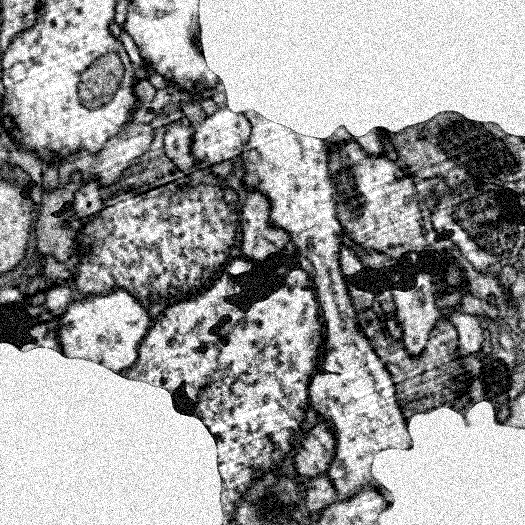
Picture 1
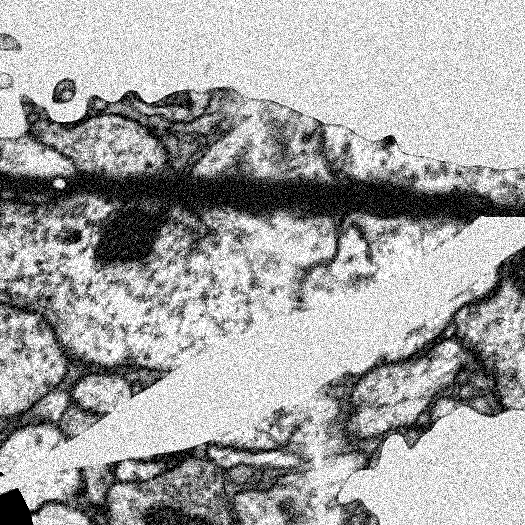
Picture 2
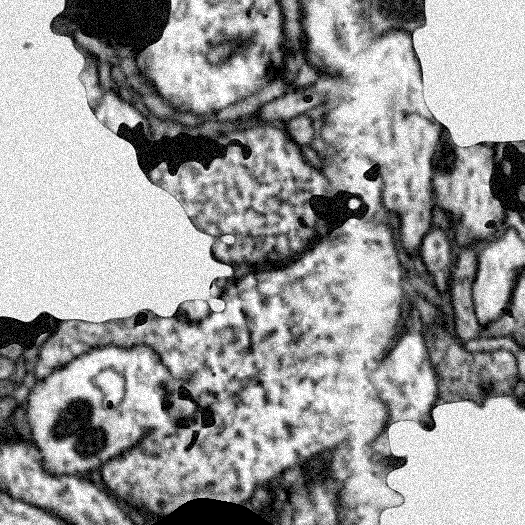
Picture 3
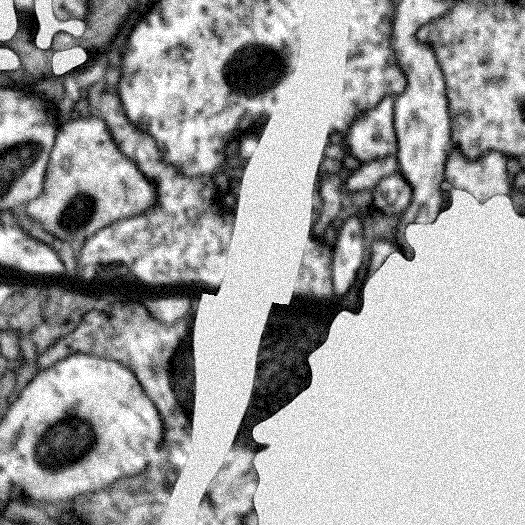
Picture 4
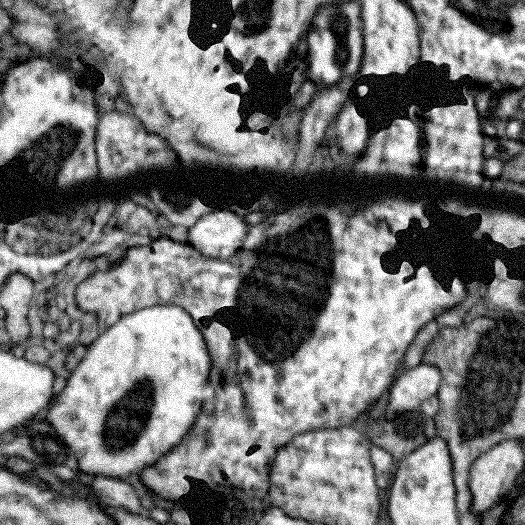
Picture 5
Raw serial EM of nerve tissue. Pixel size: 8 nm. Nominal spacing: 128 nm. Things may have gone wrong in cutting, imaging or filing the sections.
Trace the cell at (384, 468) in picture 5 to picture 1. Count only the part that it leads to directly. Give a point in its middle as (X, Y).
(323, 493)

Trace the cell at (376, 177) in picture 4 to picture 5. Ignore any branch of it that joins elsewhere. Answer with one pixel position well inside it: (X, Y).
(322, 108)

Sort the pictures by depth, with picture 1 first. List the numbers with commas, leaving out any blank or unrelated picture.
1, 3, 2, 5, 4

